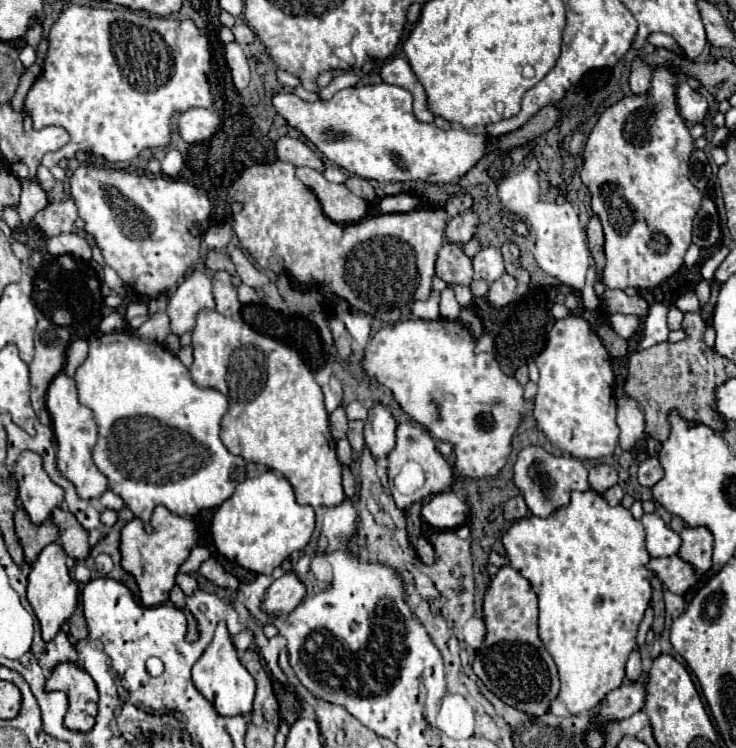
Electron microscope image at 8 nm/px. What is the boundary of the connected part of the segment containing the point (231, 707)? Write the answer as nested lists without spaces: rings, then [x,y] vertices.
[[[220,622],[216,626],[216,634],[214,634],[212,644],[204,650],[204,654],[198,658],[198,662],[192,668],[192,680],[198,688],[198,692],[216,706],[220,716],[238,716],[238,714],[250,714],[252,712],[256,682],[248,674],[248,670],[240,664],[238,652],[232,644],[228,630],[226,630],[226,622]]]

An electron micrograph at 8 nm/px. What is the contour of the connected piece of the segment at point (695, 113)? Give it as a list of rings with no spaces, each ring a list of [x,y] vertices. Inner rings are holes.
[[[680,82],[678,84],[678,108],[680,108],[680,114],[686,122],[692,122],[692,124],[700,124],[708,118],[708,102],[706,98],[692,90],[686,82]]]

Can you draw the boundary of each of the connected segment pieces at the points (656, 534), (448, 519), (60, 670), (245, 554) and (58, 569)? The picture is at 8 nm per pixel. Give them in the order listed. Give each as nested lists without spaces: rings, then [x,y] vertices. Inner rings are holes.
[[[644,514],[642,524],[646,528],[646,550],[652,558],[678,554],[682,540],[658,514]]]
[[[452,490],[432,496],[432,500],[422,506],[424,520],[440,530],[460,528],[466,522],[468,514],[470,514],[468,504],[460,500]]]
[[[76,662],[58,664],[46,682],[46,690],[62,690],[68,694],[70,706],[64,718],[66,728],[88,732],[94,726],[98,714],[98,688],[92,676]]]
[[[268,470],[238,484],[234,496],[216,510],[210,530],[220,554],[252,572],[270,576],[292,552],[300,552],[310,542],[314,522],[314,508],[300,506],[290,482]]]
[[[52,542],[32,562],[32,570],[28,574],[26,596],[28,596],[28,602],[30,602],[36,618],[40,620],[42,638],[46,642],[56,636],[56,632],[72,616],[72,612],[76,610],[76,604],[78,604],[78,584],[72,580],[66,560],[68,560],[68,556],[66,556],[64,548],[58,542]]]

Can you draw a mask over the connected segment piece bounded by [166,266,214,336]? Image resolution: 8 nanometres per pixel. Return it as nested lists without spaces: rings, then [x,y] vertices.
[[[196,266],[176,288],[166,308],[166,314],[170,316],[170,332],[176,336],[190,332],[202,308],[214,310],[212,280],[202,266]]]

